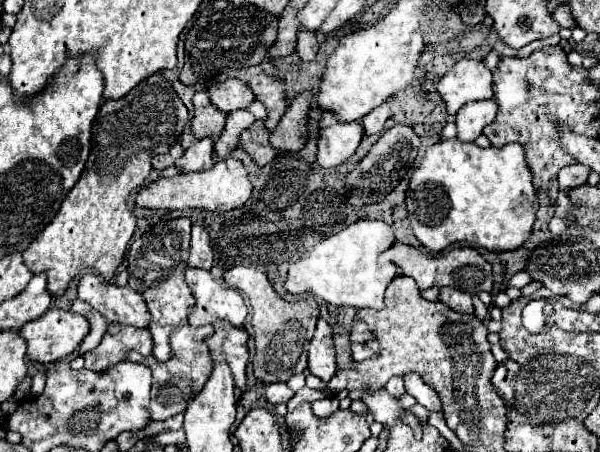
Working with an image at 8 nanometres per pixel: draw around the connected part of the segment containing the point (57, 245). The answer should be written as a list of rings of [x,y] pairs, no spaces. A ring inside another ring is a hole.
[[[154,74],[146,78],[124,98],[114,102],[104,102],[100,106],[96,120],[92,124],[92,150],[80,180],[62,202],[50,226],[44,228],[44,232],[22,252],[24,264],[32,274],[44,272],[48,276],[48,294],[62,296],[68,288],[68,282],[74,276],[82,276],[82,270],[96,270],[98,276],[104,278],[104,282],[110,282],[114,278],[136,228],[136,216],[126,208],[126,200],[136,188],[140,188],[146,182],[152,170],[150,160],[156,154],[166,154],[168,148],[174,142],[178,142],[178,138],[186,128],[186,122],[188,122],[188,110],[178,98],[178,94],[172,90],[170,82],[162,78],[162,74]]]

